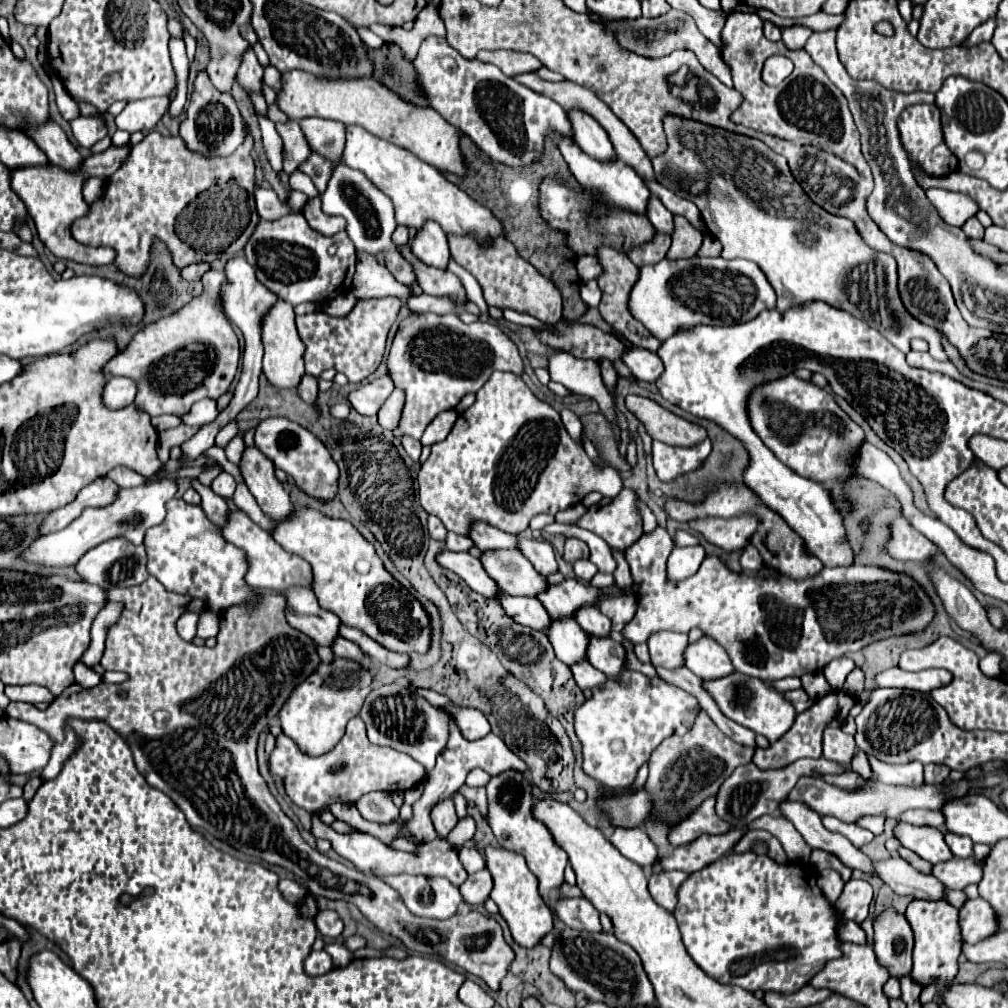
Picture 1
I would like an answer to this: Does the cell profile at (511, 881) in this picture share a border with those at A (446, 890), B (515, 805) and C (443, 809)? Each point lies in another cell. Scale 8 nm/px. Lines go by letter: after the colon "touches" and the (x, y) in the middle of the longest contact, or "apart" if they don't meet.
A: apart
B: touches (531, 872)
C: apart

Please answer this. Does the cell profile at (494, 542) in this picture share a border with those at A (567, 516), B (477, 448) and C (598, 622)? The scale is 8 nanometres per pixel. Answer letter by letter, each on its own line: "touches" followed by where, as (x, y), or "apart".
A: apart
B: touches (491, 526)
C: apart

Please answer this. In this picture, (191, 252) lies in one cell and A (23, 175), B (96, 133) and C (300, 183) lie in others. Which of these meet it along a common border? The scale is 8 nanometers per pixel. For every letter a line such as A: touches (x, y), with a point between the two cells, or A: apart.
A: touches (89, 245)
B: apart
C: apart

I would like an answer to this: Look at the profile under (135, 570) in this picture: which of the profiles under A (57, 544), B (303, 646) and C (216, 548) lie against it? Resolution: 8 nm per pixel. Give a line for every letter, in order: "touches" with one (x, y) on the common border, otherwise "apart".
A: touches (103, 542)
B: touches (128, 586)
C: touches (147, 559)

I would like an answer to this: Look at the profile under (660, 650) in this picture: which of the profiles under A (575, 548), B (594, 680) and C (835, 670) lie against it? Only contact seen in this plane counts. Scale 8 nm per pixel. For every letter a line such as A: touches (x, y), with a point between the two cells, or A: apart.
A: apart
B: apart
C: apart

